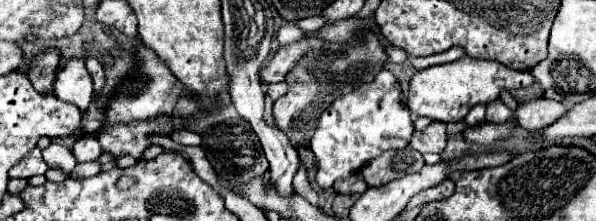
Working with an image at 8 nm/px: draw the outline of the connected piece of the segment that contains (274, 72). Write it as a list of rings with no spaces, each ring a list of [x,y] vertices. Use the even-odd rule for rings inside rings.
[[[304,35],[302,39],[290,43],[290,45],[280,45],[278,51],[274,53],[274,57],[266,63],[266,67],[260,71],[260,79],[264,85],[268,83],[278,83],[284,81],[288,71],[294,69],[294,65],[298,65],[298,61],[302,61],[302,57],[312,51],[312,49],[320,49],[324,47],[324,39],[322,37],[308,37]]]

